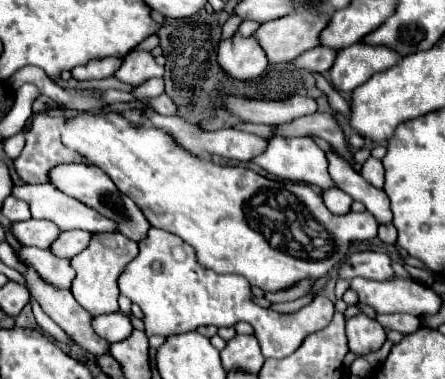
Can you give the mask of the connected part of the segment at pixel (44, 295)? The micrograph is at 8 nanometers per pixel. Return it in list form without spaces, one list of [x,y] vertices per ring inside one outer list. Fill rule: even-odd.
[[[24,264],[26,266],[26,272],[22,274],[26,284],[28,284],[28,290],[32,294],[32,298],[42,306],[42,310],[82,348],[90,350],[92,354],[106,354],[108,352],[108,342],[102,340],[98,334],[94,334],[94,328],[92,328],[92,316],[74,300],[72,292],[70,290],[60,290],[52,284],[48,284],[46,280],[42,280],[42,276],[38,276],[38,272],[34,268],[30,268],[30,264]]]

